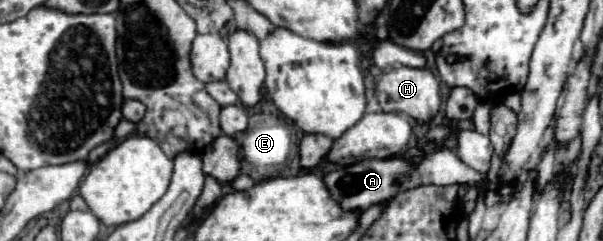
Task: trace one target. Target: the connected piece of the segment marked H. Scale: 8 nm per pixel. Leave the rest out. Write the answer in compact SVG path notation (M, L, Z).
M398 67L380 77L376 87L376 97L380 101L382 111L392 113L406 113L418 123L428 123L440 109L440 95L438 95L438 81L428 69L412 69L412 67Z

